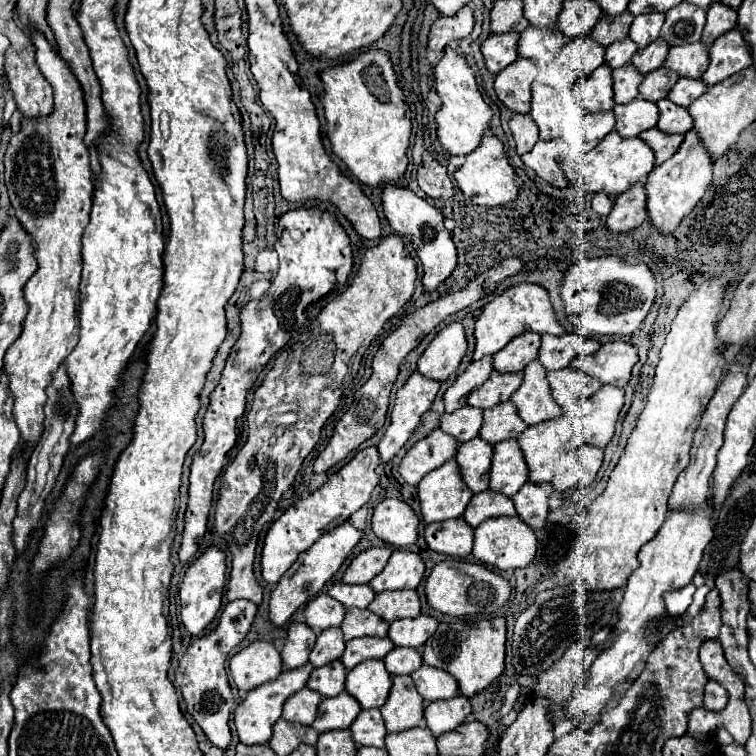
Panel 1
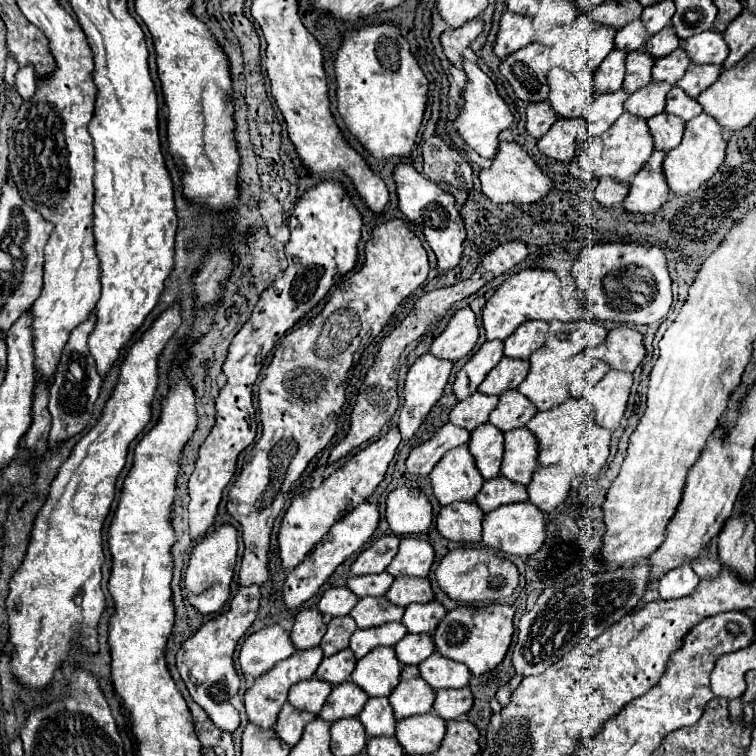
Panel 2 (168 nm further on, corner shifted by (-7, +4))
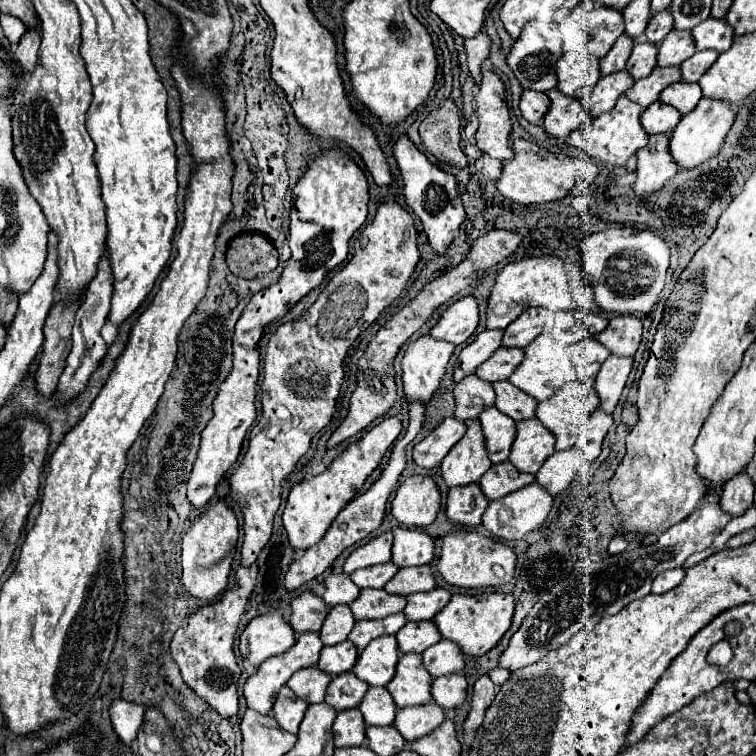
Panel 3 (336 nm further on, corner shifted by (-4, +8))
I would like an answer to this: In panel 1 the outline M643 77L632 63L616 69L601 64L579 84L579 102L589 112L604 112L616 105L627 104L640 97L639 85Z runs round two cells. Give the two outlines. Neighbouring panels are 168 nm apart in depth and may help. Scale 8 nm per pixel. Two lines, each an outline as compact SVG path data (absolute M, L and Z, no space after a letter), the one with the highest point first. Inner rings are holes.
M606 63L583 78L577 88L579 102L585 111L604 112L616 106L613 100L612 68Z
M632 63L612 69L613 100L616 105L627 104L640 97L639 85L643 80L642 75Z

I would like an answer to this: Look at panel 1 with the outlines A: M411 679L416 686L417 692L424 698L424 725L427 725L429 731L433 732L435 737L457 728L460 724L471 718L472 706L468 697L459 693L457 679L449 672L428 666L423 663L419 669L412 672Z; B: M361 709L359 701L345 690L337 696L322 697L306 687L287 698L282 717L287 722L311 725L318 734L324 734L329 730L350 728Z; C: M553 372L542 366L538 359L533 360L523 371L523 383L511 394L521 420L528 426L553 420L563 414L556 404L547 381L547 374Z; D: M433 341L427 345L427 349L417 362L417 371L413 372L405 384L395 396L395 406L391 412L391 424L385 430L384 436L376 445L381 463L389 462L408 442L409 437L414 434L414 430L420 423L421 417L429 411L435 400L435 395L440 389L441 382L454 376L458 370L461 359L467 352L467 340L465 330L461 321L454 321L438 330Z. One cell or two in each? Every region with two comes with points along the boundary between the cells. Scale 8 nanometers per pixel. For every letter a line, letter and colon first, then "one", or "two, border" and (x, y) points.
A: two, border (458, 693), (446, 699), (428, 701), (425, 704)
B: two, border (322, 697), (318, 703), (315, 717), (310, 724)
C: one
D: two, border (417, 371), (429, 377), (440, 382)

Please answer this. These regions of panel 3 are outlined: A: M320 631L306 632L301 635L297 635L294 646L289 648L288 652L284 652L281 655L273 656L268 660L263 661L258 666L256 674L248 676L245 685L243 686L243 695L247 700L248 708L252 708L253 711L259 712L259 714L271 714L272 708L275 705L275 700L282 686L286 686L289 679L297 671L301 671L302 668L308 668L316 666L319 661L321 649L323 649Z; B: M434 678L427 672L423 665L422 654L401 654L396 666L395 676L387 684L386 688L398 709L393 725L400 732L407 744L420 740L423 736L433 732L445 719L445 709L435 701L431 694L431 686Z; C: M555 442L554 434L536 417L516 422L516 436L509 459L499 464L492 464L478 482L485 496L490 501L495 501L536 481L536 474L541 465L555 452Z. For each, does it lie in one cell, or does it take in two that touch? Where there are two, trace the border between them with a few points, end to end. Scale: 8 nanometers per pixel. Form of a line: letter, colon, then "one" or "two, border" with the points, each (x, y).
A: one
B: two, border (432, 701), (415, 706), (398, 709)
C: two, border (509, 459), (520, 471), (535, 475)

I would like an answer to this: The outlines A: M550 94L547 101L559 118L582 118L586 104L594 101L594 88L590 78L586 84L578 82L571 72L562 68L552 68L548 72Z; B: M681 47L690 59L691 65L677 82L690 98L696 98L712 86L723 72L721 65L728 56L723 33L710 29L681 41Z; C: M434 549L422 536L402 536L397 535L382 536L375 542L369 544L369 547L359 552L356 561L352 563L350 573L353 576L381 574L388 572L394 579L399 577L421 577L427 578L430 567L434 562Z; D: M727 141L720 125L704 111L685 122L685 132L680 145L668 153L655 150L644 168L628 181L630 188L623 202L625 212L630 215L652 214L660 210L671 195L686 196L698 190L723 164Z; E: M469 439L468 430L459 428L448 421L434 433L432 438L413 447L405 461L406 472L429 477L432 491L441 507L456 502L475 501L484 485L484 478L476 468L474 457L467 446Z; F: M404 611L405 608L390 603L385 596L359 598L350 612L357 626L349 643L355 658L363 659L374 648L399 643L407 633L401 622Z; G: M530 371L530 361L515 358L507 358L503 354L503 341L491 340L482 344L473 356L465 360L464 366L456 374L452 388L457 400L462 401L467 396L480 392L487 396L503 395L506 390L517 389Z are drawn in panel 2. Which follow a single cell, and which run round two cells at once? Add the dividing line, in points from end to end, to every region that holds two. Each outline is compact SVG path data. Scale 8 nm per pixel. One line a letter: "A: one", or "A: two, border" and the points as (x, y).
A: one
B: two, border (691, 64), (716, 63), (720, 65)
C: two, border (400, 537), (398, 549), (385, 568), (385, 571)
D: two, border (665, 153), (661, 163), (662, 175), (671, 194)
E: two, border (466, 444), (463, 443), (449, 450), (429, 472), (429, 476)
F: two, border (400, 622), (390, 621), (373, 627), (357, 629)
G: two, border (504, 356), (488, 372), (477, 386), (477, 390)

